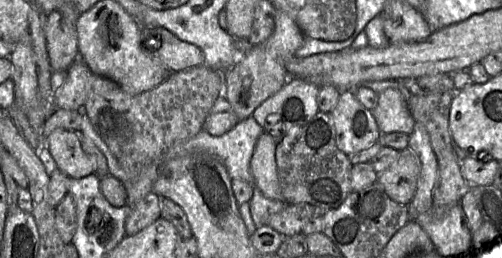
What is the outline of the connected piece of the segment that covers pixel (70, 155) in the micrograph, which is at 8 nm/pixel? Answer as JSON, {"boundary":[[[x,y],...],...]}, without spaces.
{"boundary":[[[58,128],[43,141],[57,168],[68,177],[79,179],[96,173],[96,157],[83,150],[78,133]]]}

